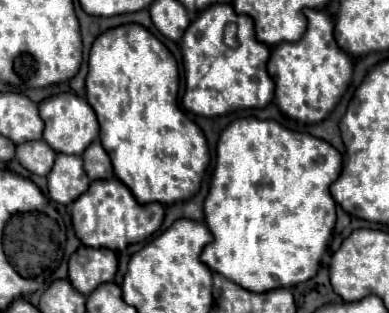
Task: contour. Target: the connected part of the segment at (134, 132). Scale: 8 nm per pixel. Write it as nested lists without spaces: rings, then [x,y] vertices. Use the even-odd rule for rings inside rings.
[[[125,24],[107,30],[93,42],[87,74],[87,102],[97,114],[101,126],[99,140],[113,162],[117,180],[121,180],[133,192],[139,204],[185,202],[201,188],[201,180],[209,164],[209,148],[201,128],[179,108],[177,92],[177,62],[147,28],[139,24]]]

